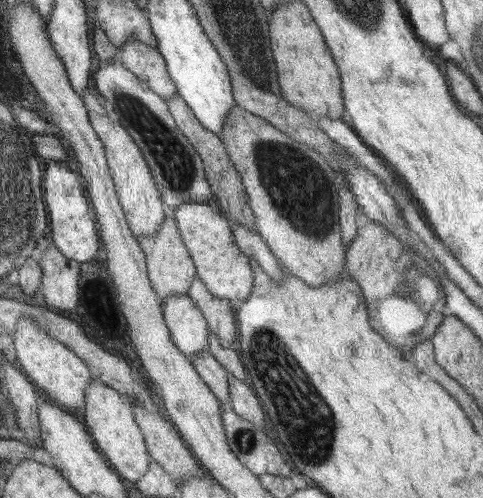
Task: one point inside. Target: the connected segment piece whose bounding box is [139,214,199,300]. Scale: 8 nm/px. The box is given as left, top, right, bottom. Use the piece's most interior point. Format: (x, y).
(171, 266)

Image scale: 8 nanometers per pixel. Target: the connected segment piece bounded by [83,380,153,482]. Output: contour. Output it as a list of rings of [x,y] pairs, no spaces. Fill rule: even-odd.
[[[95,380],[87,390],[87,402],[89,404],[83,410],[83,414],[87,420],[87,428],[93,434],[99,450],[105,452],[107,460],[113,464],[117,472],[121,472],[121,476],[125,476],[129,482],[141,482],[151,472],[153,456],[149,454],[145,432],[137,422],[129,398],[123,396],[117,388],[111,388],[107,384],[101,384],[101,380]]]

